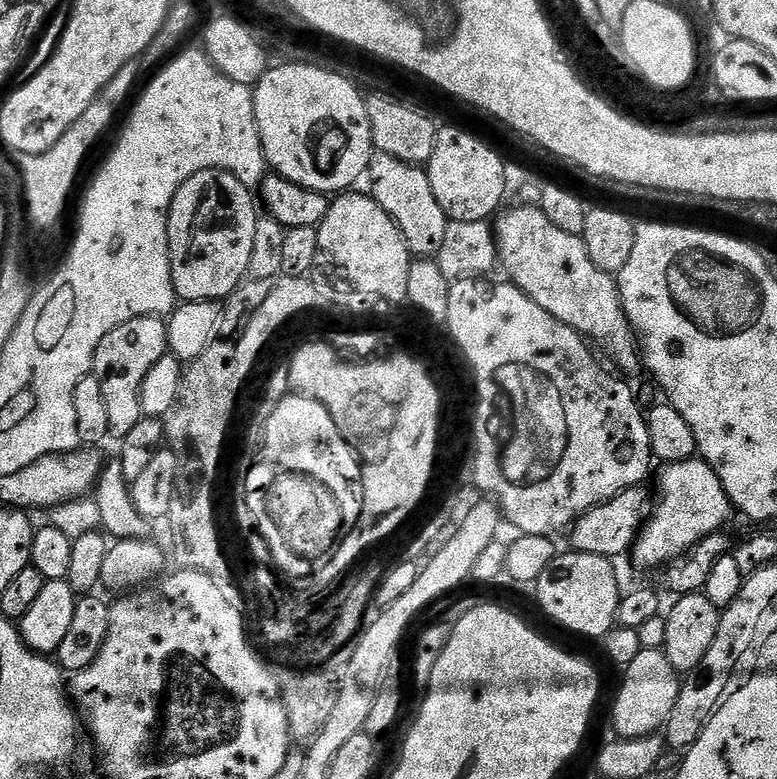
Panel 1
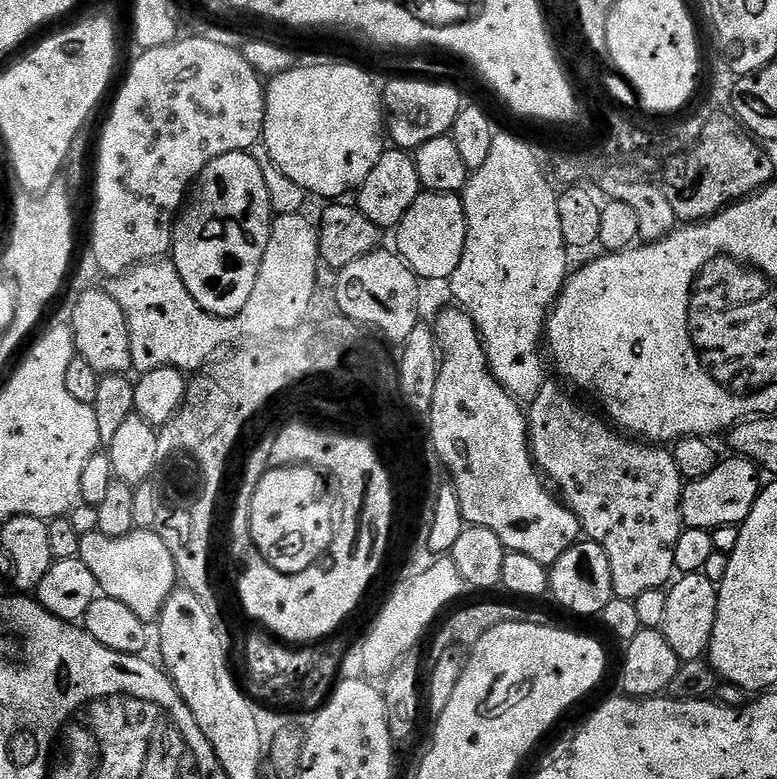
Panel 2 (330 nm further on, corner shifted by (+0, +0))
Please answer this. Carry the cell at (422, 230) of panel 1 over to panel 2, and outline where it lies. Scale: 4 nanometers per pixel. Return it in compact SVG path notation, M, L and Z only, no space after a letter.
M425 192L406 210L402 222L396 225L395 251L400 255L408 268L421 281L451 281L458 262L462 262L462 250L466 246L466 210L464 201L455 192Z

